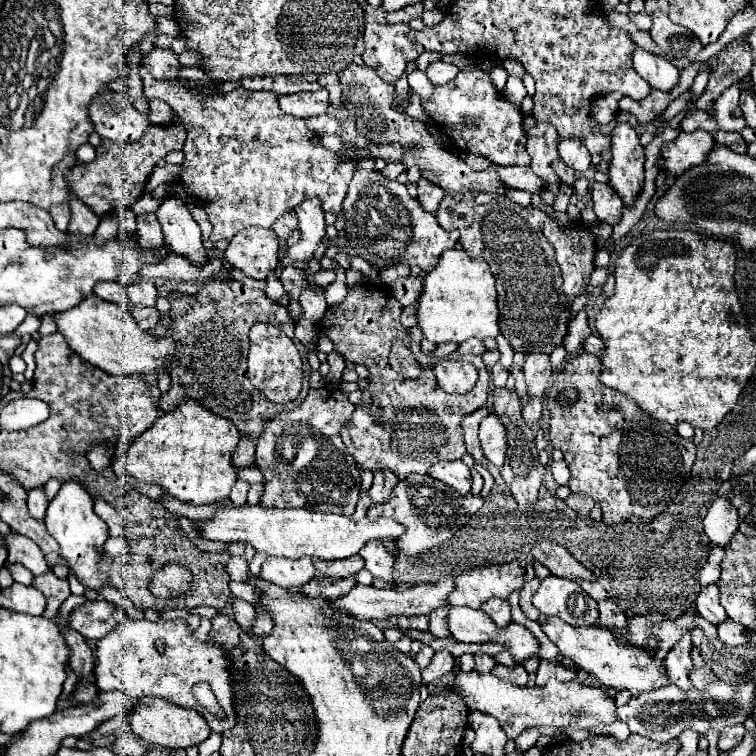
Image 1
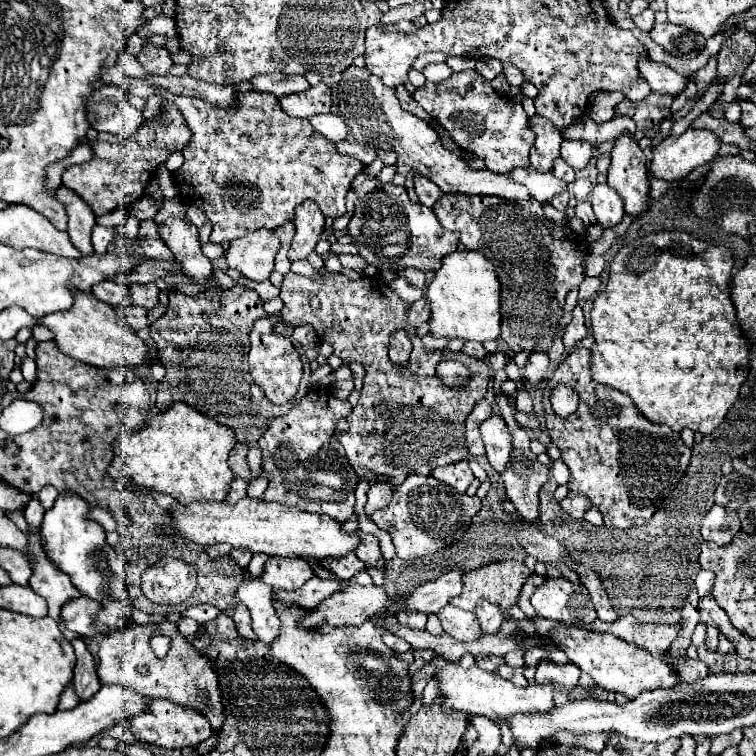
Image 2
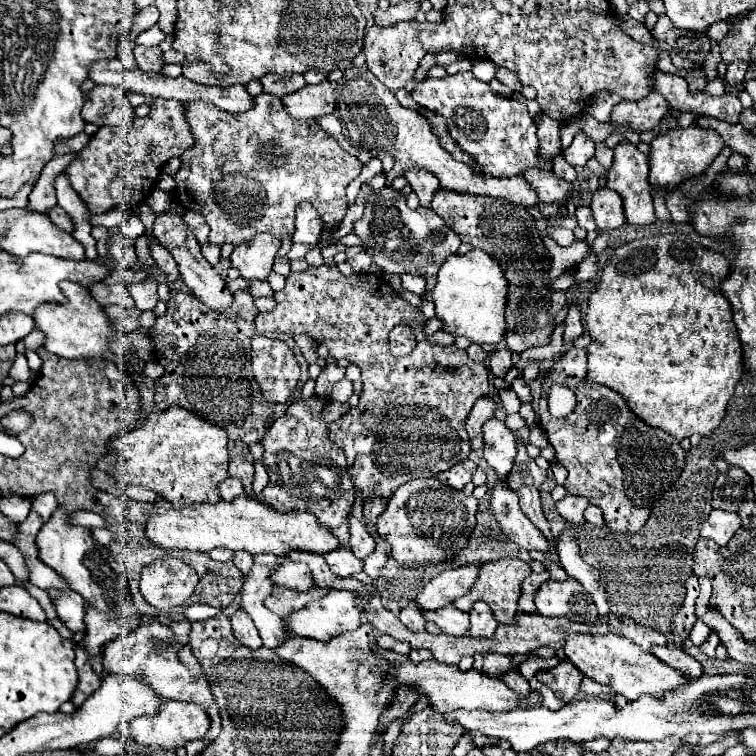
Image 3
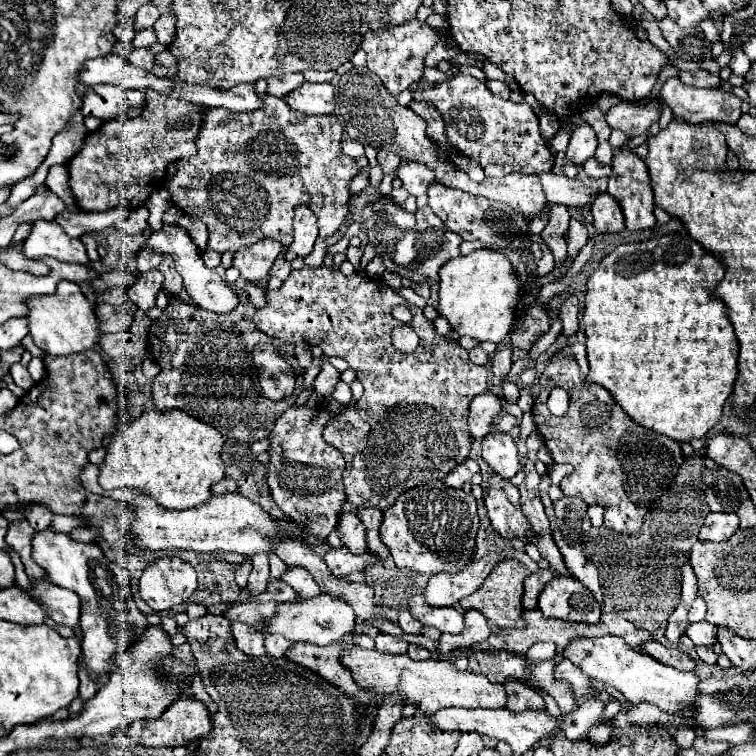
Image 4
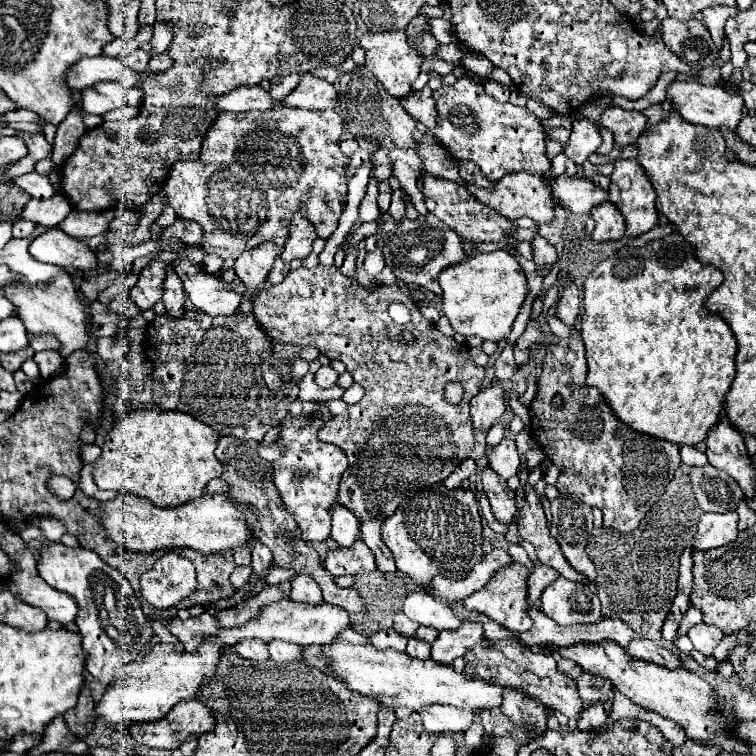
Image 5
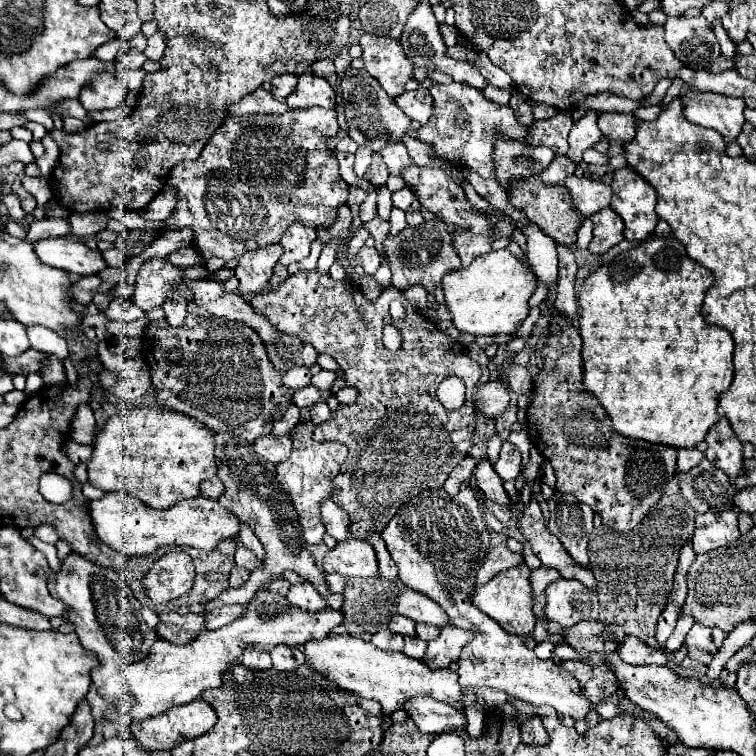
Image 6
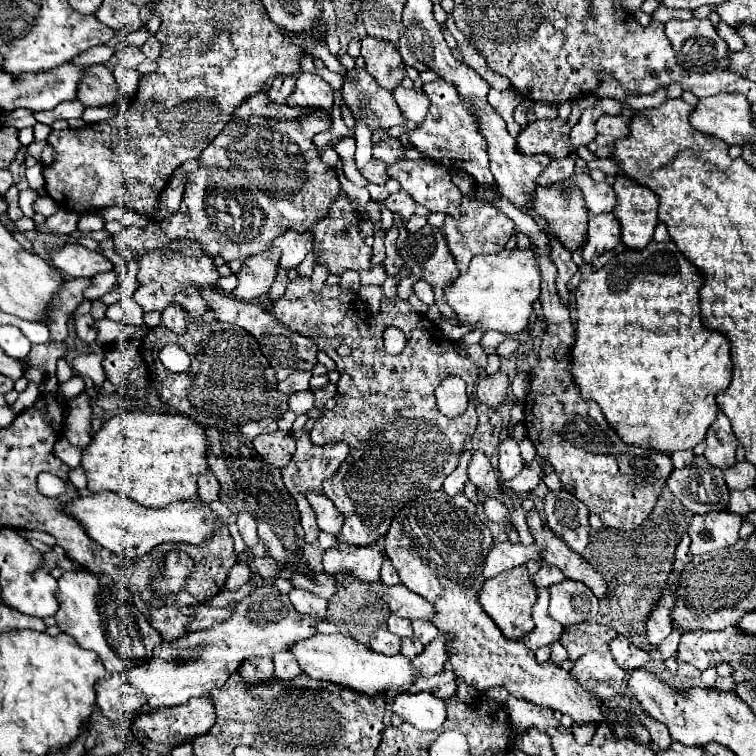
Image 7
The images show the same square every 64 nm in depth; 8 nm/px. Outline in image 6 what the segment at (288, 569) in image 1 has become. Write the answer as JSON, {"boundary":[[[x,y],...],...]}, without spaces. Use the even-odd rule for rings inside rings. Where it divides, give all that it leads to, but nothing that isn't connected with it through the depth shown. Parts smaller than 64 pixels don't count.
{"boundary":[[[304,582],[304,584],[296,584],[290,588],[288,596],[286,596],[294,606],[308,610],[308,612],[318,612],[322,608],[326,608],[326,600],[318,594],[316,588],[312,588],[312,584]]]}

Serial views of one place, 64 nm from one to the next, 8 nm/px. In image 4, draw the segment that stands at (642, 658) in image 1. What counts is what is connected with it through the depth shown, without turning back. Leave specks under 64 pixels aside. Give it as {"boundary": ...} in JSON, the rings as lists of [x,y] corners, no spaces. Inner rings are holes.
{"boundary":[[[618,636],[572,640],[572,644],[564,648],[562,656],[574,662],[590,678],[596,678],[606,686],[620,690],[632,704],[648,702],[658,706],[662,712],[692,718],[692,710],[698,698],[698,676],[694,672],[680,672],[676,668],[662,666],[658,660],[652,660],[650,656],[642,656],[642,652],[628,648],[628,644],[624,644],[624,640],[620,640]]]}

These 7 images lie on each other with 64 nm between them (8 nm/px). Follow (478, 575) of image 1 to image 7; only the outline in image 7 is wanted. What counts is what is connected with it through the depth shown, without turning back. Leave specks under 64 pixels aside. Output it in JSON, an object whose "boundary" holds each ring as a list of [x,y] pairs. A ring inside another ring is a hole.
{"boundary":[[[526,566],[520,568],[512,568],[508,572],[502,572],[500,576],[494,576],[490,580],[484,582],[482,590],[480,590],[480,604],[484,608],[484,612],[496,622],[496,626],[500,628],[500,632],[508,638],[508,640],[520,640],[524,638],[528,632],[534,630],[534,620],[532,620],[532,606],[538,598],[538,590],[532,584]]]}

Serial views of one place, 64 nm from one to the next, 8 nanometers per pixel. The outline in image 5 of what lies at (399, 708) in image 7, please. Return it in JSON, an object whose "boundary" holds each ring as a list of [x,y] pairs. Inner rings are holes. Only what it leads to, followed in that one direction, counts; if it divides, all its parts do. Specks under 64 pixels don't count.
{"boundary":[[[428,706],[420,710],[420,718],[422,718],[422,726],[428,732],[440,734],[440,732],[464,732],[474,718],[474,712],[468,710],[460,710],[460,708],[452,708],[452,706]]]}

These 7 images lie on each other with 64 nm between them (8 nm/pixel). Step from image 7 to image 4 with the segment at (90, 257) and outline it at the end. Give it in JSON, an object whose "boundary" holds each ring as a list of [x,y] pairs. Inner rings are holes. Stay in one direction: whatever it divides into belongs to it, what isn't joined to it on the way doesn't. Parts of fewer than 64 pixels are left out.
{"boundary":[[[46,220],[32,222],[32,232],[24,240],[24,254],[34,260],[54,258],[58,262],[90,264],[82,240],[70,238],[56,222]]]}

